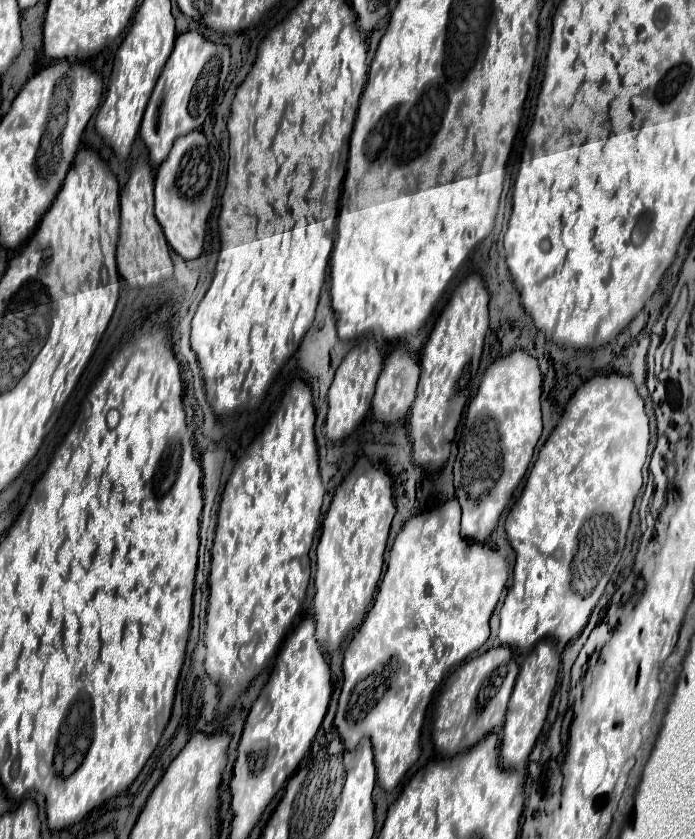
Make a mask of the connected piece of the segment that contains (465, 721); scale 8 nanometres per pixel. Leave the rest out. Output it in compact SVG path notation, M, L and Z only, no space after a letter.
M495 647L479 657L461 663L453 673L449 673L437 697L433 723L435 747L441 755L453 757L461 751L467 751L485 735L503 727L507 701L511 697L517 671L519 667L511 657L511 649Z

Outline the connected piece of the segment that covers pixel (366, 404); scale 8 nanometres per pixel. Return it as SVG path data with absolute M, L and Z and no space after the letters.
M367 335L361 345L357 345L355 349L351 349L343 363L339 365L337 373L335 373L335 379L331 383L331 389L329 389L329 395L327 395L327 401L329 401L329 413L327 413L327 423L325 423L325 429L327 429L327 437L331 441L339 441L339 439L345 439L351 435L351 431L359 425L359 421L367 415L369 407L371 407L371 399L373 399L373 393L375 393L375 381L379 377L379 371L381 371L381 353L375 345L375 339L371 335Z

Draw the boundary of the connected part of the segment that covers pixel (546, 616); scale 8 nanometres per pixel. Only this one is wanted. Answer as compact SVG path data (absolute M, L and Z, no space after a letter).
M601 375L593 377L575 391L557 427L545 441L545 447L541 447L539 457L523 487L523 493L505 521L507 539L517 553L517 563L513 573L513 587L509 589L505 603L501 607L499 639L503 645L513 645L513 649L527 653L539 639L547 637L549 633L557 631L557 637L565 635L565 643L569 643L575 635L583 631L597 601L595 597L583 599L571 591L571 561L579 545L579 529L599 507L615 507L615 523L619 525L619 545L625 543L633 503L643 485L641 469L647 457L647 447L649 419L643 407L643 399L639 397L631 377Z

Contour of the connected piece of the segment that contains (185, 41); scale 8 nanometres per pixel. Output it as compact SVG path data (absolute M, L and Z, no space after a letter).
M187 31L187 33L177 37L175 49L173 49L167 65L163 67L163 73L161 73L161 77L159 77L155 89L153 89L153 95L149 99L147 109L145 109L145 117L143 117L141 133L139 133L141 139L145 141L145 145L149 147L149 157L151 157L151 163L155 167L159 167L165 161L165 157L171 151L173 141L179 135L185 135L185 133L191 133L195 129L201 129L203 119L191 115L189 99L191 99L191 91L193 91L193 85L197 83L199 73L203 71L205 63L213 55L217 55L217 51L219 51L219 45L207 41L197 31Z

